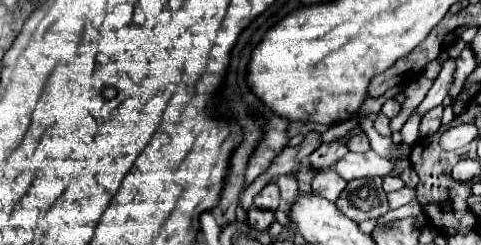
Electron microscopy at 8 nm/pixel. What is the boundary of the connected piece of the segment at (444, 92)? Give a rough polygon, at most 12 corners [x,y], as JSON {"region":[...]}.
{"region":[[455,58],[443,64],[433,88],[417,106],[419,114],[441,106],[455,78]]}

